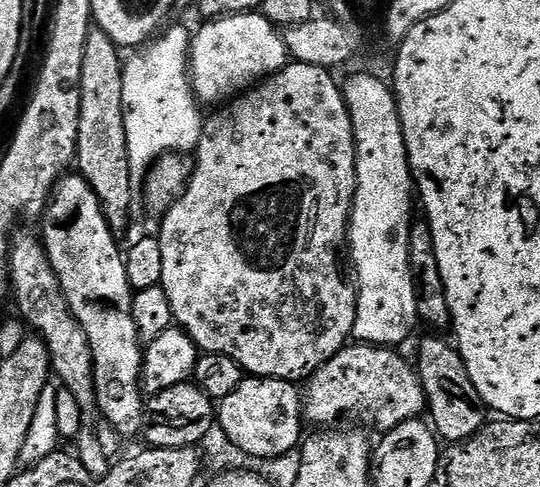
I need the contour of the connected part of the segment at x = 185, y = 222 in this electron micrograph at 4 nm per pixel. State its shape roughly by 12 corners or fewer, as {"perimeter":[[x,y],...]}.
{"perimeter":[[289,62],[204,119],[160,286],[201,352],[353,338],[356,142]]}

